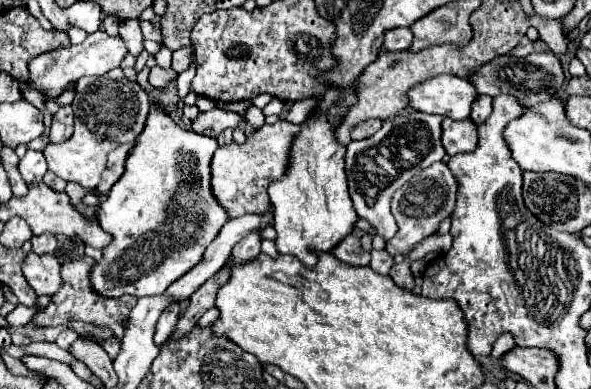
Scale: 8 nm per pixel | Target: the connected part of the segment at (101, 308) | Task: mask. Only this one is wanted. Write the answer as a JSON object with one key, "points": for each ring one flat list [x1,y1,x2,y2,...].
{"points":[[84,256,76,262,68,262,62,266,62,282,64,286,60,288,60,292,56,292,50,300,50,304,32,318,32,322,36,326,64,326,70,320,82,320,82,322,90,322,96,326,108,326,116,338,122,338,122,322,128,318,130,310,136,306,136,296,122,296,122,298,108,298,108,296,96,296,96,292,92,292,92,282,90,282,90,272,92,272,92,264,96,264,94,258]]}

